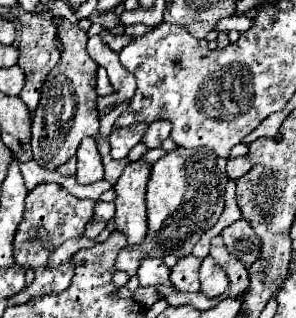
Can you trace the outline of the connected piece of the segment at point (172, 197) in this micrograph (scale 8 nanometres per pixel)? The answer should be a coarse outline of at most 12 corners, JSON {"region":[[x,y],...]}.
{"region":[[176,148],[152,164],[146,256],[186,258],[224,210],[226,158]]}

